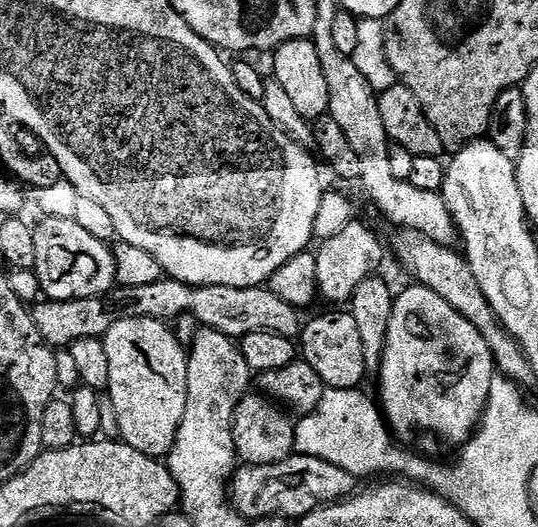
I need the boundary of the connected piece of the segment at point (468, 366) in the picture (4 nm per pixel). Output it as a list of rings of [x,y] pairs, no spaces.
[[[411,284],[408,290],[398,291],[393,316],[389,320],[383,362],[377,371],[377,398],[392,431],[402,435],[410,430],[428,430],[452,442],[455,448],[462,447],[471,439],[475,427],[483,418],[483,410],[489,400],[489,384],[493,384],[496,376],[495,361],[489,352],[489,344],[485,344],[485,336],[481,336],[481,332],[477,332],[477,328],[473,328],[461,312],[449,308],[449,304],[445,304],[445,300],[441,300],[441,296],[427,286]]]

